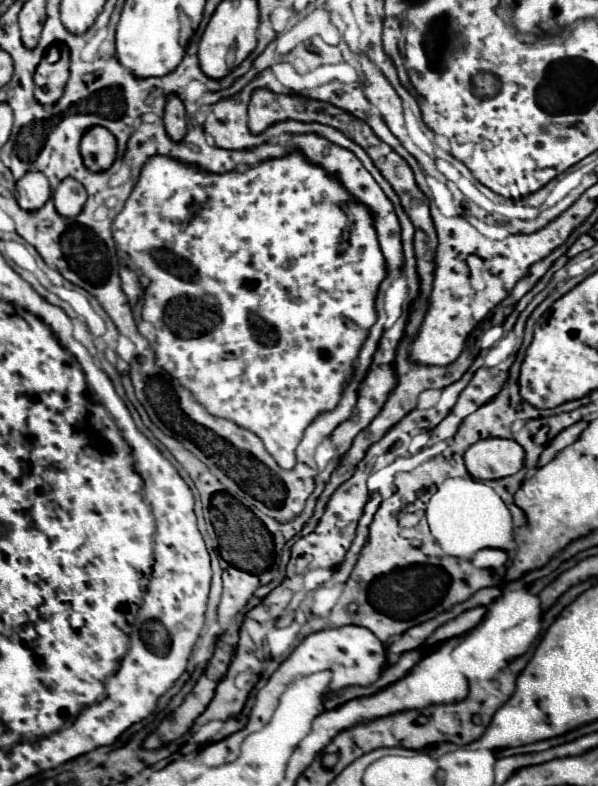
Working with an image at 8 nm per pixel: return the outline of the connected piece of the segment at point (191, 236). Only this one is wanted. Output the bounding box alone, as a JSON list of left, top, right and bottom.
[111,149,387,469]

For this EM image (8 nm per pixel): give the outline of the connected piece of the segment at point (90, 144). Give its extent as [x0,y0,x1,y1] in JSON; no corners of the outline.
[81,127,117,171]

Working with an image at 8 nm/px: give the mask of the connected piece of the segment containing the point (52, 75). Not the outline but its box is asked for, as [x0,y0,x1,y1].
[35,49,69,105]

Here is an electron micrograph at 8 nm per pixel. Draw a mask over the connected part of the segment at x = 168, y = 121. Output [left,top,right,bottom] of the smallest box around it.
[165,95,187,141]

